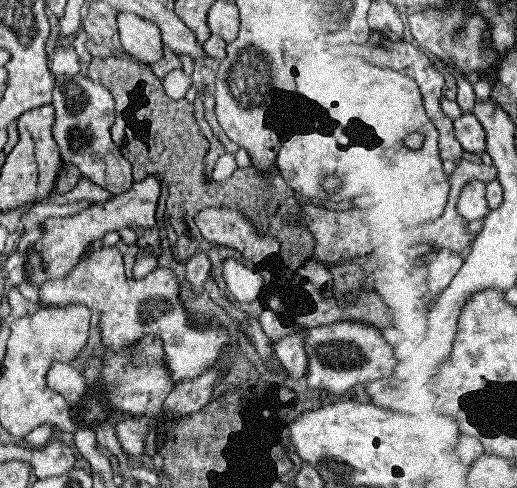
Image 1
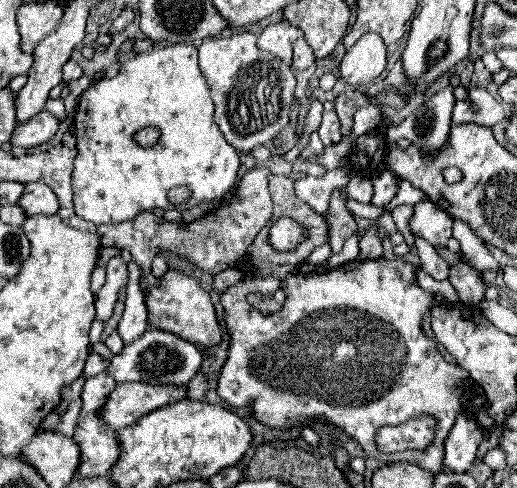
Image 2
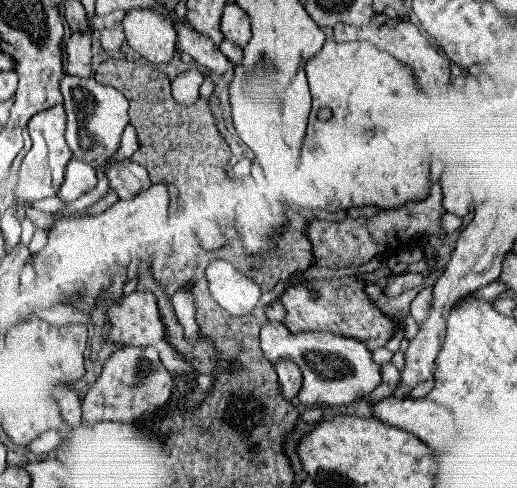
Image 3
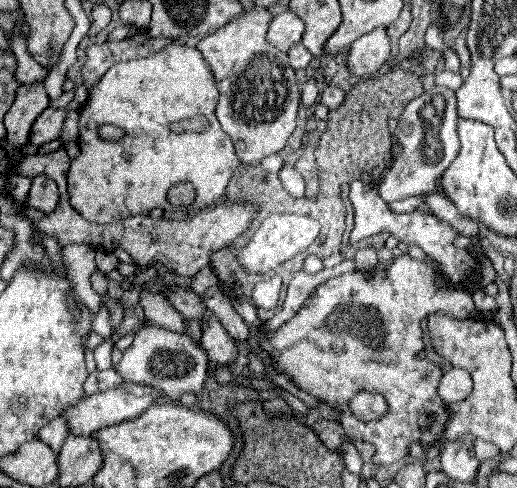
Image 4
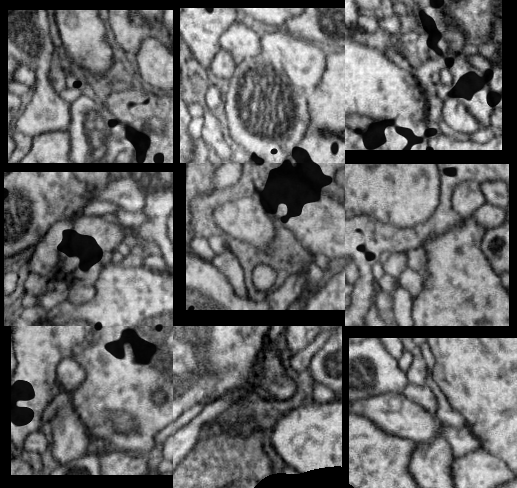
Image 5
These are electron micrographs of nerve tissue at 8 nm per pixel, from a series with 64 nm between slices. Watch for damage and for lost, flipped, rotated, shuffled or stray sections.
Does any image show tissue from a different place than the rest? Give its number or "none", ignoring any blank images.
none

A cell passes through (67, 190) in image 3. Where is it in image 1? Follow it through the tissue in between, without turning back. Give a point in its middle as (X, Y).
(68, 178)

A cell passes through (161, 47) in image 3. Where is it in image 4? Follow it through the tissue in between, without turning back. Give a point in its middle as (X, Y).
(368, 54)

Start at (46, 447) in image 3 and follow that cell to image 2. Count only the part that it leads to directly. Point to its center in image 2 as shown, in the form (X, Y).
(497, 459)

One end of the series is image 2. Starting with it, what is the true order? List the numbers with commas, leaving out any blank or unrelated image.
2, 5, 4, 1, 3

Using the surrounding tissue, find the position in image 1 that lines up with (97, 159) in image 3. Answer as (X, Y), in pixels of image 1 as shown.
(85, 154)

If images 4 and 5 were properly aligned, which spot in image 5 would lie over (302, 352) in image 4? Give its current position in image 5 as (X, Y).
(211, 352)

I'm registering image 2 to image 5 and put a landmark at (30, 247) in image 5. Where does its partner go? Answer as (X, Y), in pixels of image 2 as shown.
(489, 238)

